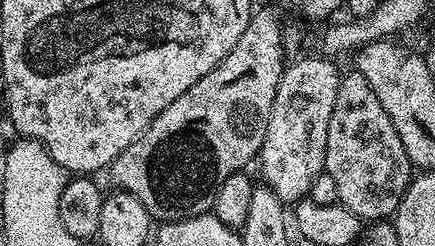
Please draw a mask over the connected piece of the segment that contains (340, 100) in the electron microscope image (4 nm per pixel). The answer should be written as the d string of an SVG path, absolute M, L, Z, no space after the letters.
M356 70L341 77L339 94L335 94L335 110L327 126L325 170L335 181L337 199L351 214L363 222L381 222L396 213L411 179L411 165L387 110L383 110L375 90Z

